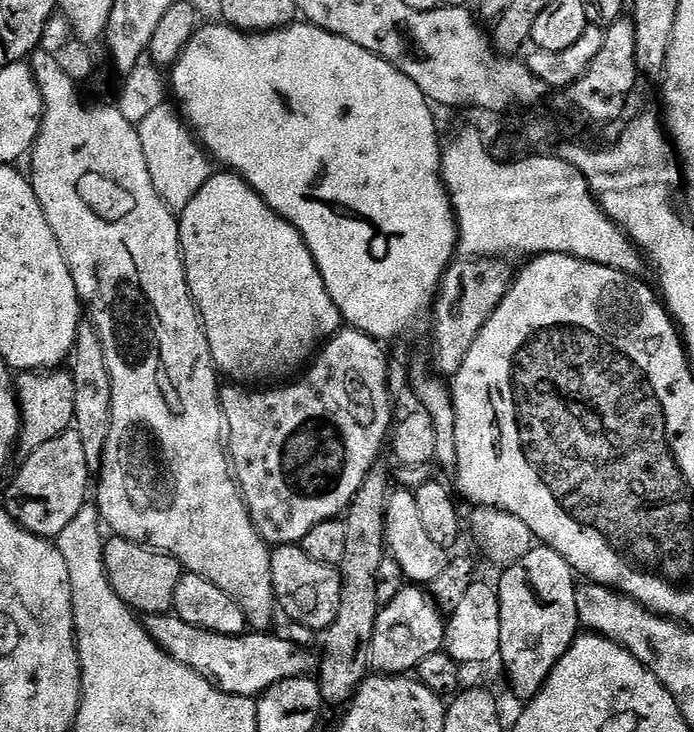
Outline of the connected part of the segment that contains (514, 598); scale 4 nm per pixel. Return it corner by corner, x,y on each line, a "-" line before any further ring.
548,545
534,546
518,563
503,569
496,589
499,598
500,644
499,663
502,662
506,680
512,692
527,702
539,692
545,678
561,660
576,639
580,627
577,618
576,578
572,568
560,554

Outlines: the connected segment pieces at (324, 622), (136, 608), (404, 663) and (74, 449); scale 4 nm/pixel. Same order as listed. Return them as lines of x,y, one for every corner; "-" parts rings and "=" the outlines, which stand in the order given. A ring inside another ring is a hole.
280,544
276,548
273,547
270,552
270,578
272,595
276,598
276,608
284,611
291,623
301,624
309,628
313,634
320,634
335,622
340,592
340,573
336,568
306,558
299,544
=
112,536
104,540
104,569
114,594
123,604
127,604
133,613
144,612
145,617
150,617
173,611
174,590
182,575
181,566
174,557
145,545
123,540
121,536
=
404,586
400,593
379,609
376,625
366,649
366,660
373,673
381,676
402,676
420,665
422,658
444,647
445,617
423,587
=
69,430
27,453
26,459
28,461
17,470
12,485
4,492
3,511
30,534
58,537
70,522
74,522
78,510
82,510
86,503
84,495
88,492
90,469
84,461
82,442
75,431

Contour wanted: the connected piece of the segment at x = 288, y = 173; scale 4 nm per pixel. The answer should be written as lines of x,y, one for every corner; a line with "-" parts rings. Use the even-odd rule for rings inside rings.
223,22
197,27
176,63
171,65
170,72
170,92
180,103
179,115
183,123
205,153
215,163
216,160
220,163
221,169
240,176
272,212
299,233
312,263
320,272
324,289
340,311
345,325
365,332
377,342
385,342
406,335
423,316
425,319
429,315
440,279
444,277
456,248
456,223
441,180
442,142
432,130
434,108
412,80
405,78
381,56
370,54
370,50
362,50
362,46
354,46
354,42
307,22
293,22
272,32
239,32

